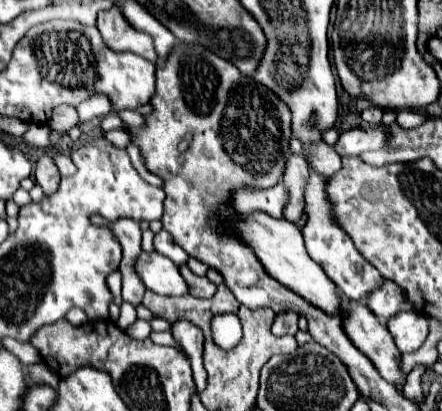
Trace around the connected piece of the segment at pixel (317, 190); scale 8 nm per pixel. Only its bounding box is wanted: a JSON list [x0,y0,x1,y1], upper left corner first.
[302,164,382,300]

